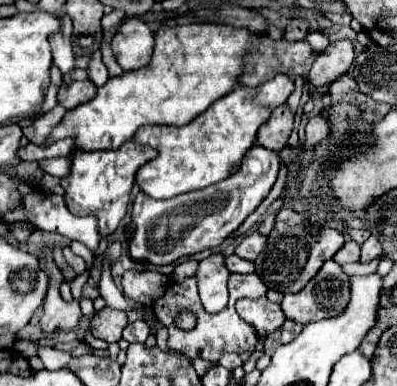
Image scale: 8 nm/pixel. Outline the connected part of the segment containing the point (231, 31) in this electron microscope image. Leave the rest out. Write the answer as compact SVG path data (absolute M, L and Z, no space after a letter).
M226 24L158 28L152 60L144 68L110 78L104 86L98 88L96 98L74 110L68 110L62 122L50 132L46 144L74 138L72 154L42 160L38 162L38 166L46 174L62 178L70 174L72 156L78 150L116 150L126 140L132 140L134 132L146 124L188 124L212 102L234 90L238 74L242 70L244 54L254 38L260 38L260 34L250 34L244 28L234 28Z

